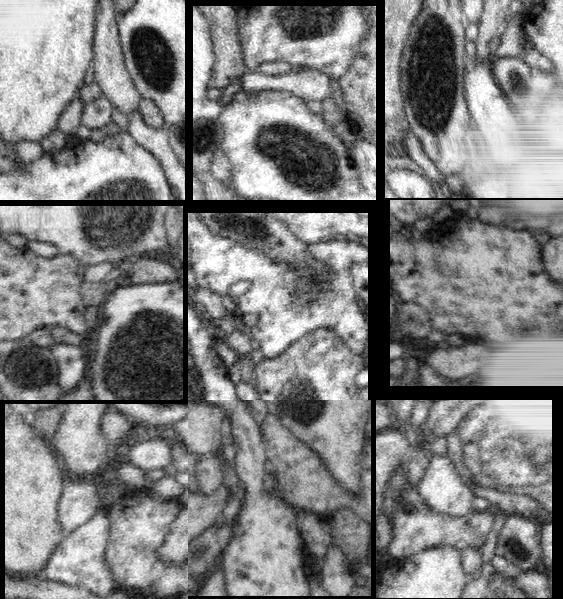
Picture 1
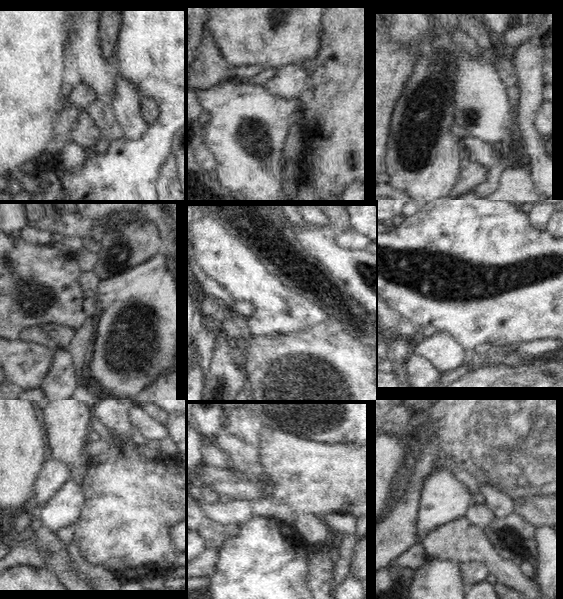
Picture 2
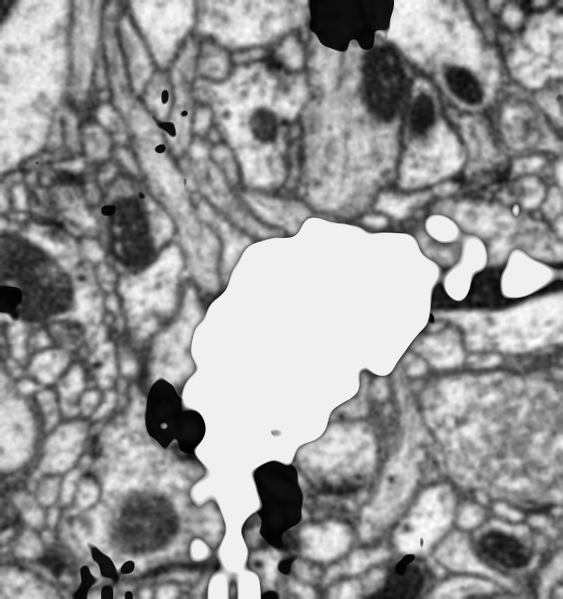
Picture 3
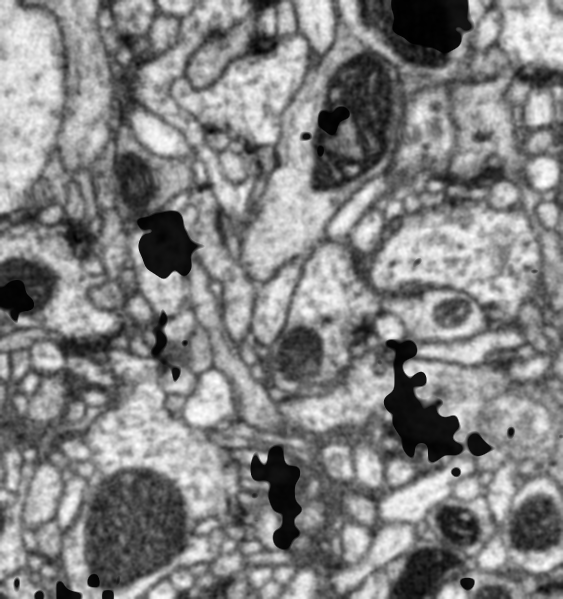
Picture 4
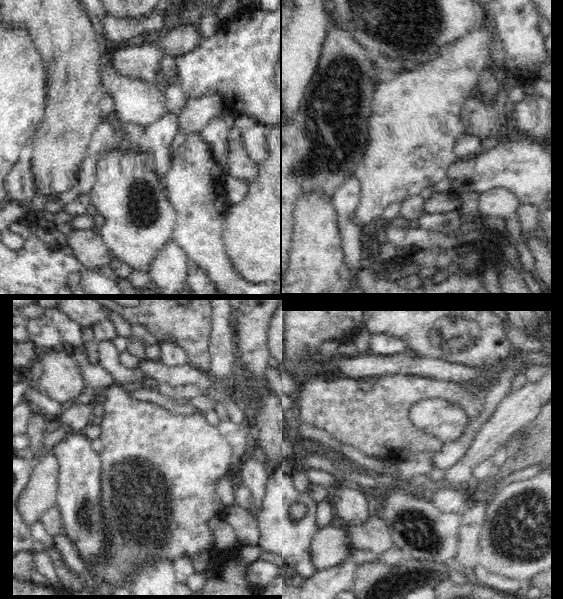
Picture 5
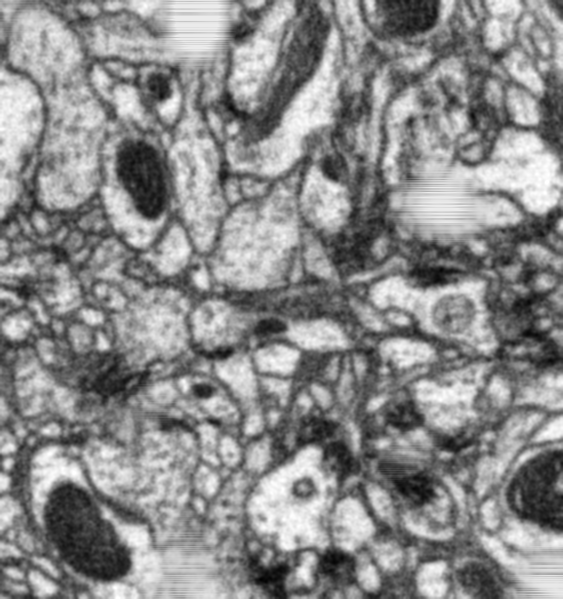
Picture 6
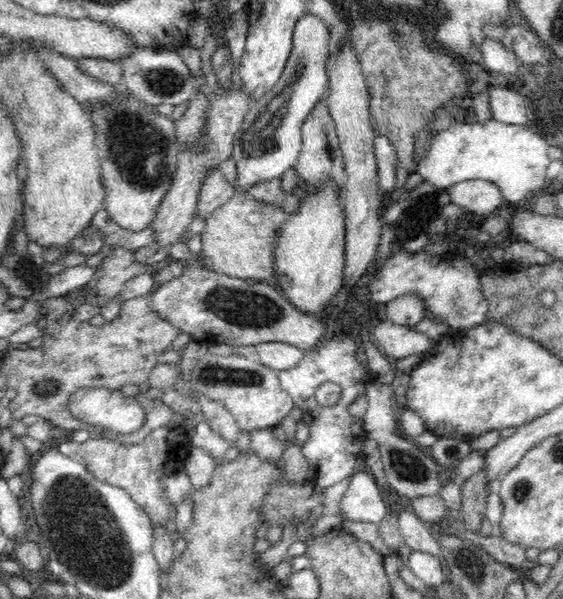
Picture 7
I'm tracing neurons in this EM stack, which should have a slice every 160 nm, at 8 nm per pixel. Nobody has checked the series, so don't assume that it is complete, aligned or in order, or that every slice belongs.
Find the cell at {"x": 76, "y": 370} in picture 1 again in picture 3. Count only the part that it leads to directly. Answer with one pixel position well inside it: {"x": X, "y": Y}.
{"x": 72, "y": 385}

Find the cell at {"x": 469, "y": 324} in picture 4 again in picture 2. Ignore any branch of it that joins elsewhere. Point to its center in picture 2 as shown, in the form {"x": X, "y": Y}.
{"x": 442, "y": 350}

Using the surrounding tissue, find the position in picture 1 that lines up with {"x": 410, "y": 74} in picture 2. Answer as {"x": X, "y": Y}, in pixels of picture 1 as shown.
{"x": 413, "y": 54}

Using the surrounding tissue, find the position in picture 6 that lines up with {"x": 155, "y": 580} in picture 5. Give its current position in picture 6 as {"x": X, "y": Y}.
{"x": 143, "y": 586}

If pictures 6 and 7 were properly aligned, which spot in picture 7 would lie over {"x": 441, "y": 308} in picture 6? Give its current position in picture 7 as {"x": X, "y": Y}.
{"x": 444, "y": 299}

